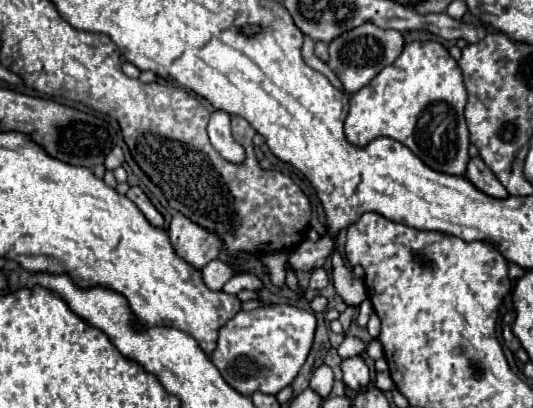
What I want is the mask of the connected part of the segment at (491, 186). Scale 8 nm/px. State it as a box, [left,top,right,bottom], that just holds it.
[466,158,508,198]

